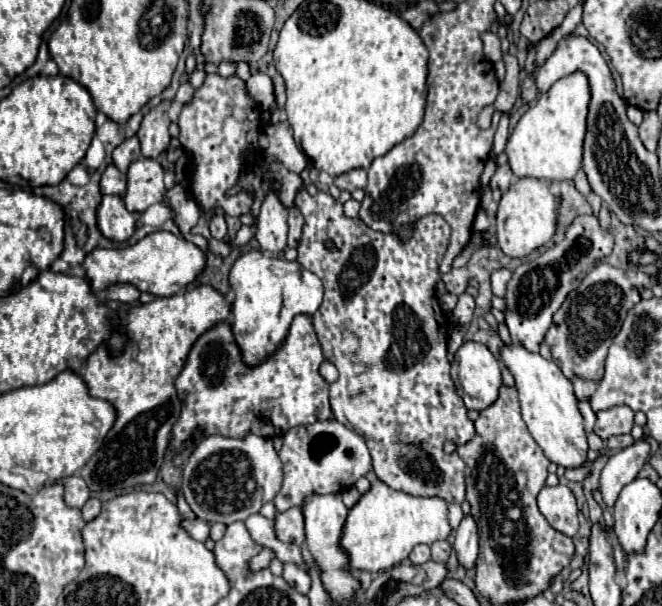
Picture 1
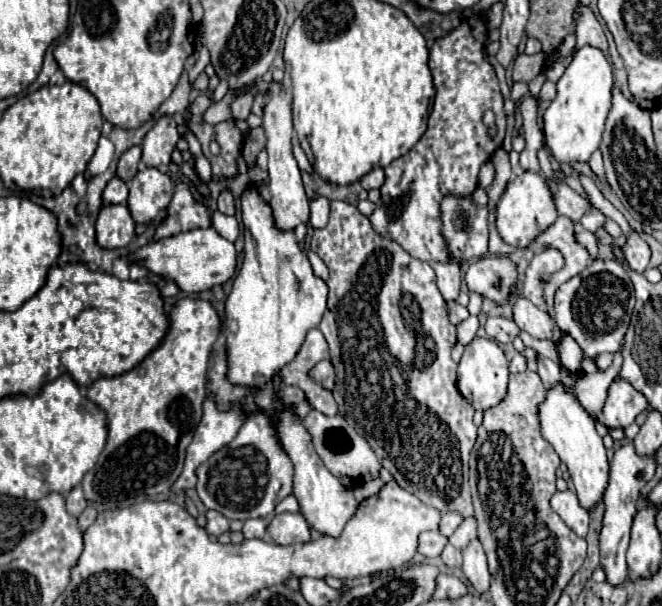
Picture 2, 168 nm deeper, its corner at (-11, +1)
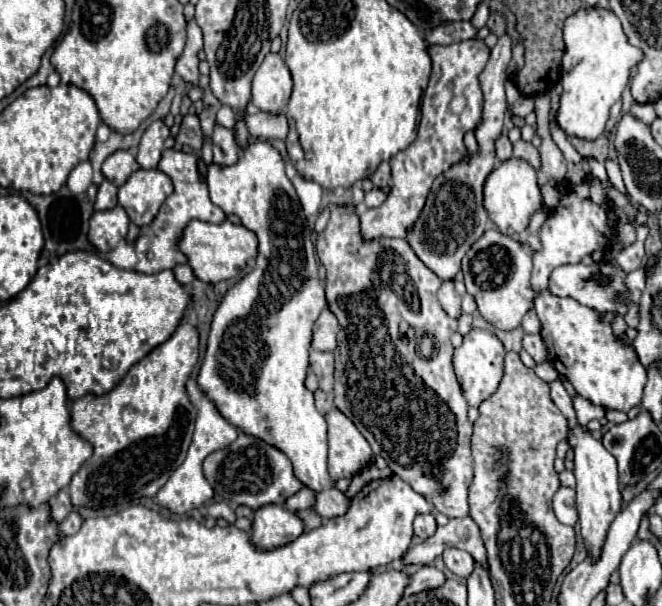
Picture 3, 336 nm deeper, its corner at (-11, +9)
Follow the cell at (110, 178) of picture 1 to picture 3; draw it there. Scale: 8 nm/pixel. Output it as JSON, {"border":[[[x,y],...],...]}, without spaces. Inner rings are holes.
{"border":[[[103,180],[97,192],[97,200],[95,200],[95,210],[109,210],[117,206],[117,186],[109,180]]]}

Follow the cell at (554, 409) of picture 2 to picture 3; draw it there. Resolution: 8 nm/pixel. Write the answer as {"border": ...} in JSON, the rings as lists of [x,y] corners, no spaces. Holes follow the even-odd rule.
{"border":[[[575,424],[567,428],[565,436],[567,444],[573,450],[573,462],[575,462],[575,478],[577,478],[577,512],[579,512],[579,524],[581,524],[581,534],[587,544],[589,554],[593,558],[599,556],[599,548],[605,540],[607,528],[611,520],[617,516],[621,510],[621,486],[617,480],[617,460],[603,448],[603,442],[591,436],[591,430],[587,426]]]}

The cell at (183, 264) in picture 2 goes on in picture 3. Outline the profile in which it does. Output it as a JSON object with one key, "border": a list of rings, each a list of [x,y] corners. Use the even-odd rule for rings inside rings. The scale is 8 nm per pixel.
{"border":[[[191,220],[181,236],[179,236],[179,252],[187,256],[187,264],[191,266],[195,278],[203,282],[221,282],[233,278],[245,264],[247,258],[253,260],[257,254],[257,238],[245,226],[235,226],[229,220],[223,224],[207,224],[201,220]]]}

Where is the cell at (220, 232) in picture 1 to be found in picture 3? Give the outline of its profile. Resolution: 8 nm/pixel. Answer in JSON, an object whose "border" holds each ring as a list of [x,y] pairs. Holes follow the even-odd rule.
{"border":[[[217,124],[213,132],[213,162],[219,166],[227,166],[235,164],[235,160],[237,160],[235,136],[231,130]]]}

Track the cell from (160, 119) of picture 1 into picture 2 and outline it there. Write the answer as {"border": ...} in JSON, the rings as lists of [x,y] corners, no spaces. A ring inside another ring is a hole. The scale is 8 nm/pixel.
{"border":[[[163,116],[155,122],[155,126],[143,138],[143,162],[151,168],[167,166],[171,162],[171,152],[179,140],[179,132],[175,120],[171,116]]]}

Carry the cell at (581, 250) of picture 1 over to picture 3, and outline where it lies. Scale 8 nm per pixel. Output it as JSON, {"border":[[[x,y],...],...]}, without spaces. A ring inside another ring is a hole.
{"border":[[[561,380],[549,382],[549,390],[551,390],[551,398],[553,398],[555,406],[565,414],[565,418],[567,418],[569,424],[573,426],[573,424],[577,422],[577,420],[575,420],[575,410],[573,410],[573,406],[571,406],[571,398],[569,398],[565,386],[561,384]]]}

